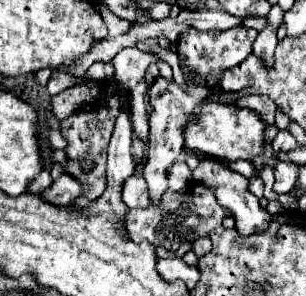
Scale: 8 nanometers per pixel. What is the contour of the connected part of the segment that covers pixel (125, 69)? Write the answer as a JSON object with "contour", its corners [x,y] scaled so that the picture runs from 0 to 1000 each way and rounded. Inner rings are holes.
{"contour":[[[402,166],[389,172],[363,213],[376,226],[376,267],[389,274],[389,287],[402,287],[408,301],[435,301],[474,253],[487,213],[510,209],[523,240],[523,253],[549,274],[565,270],[565,247],[556,220],[526,203],[516,189],[467,179],[454,166]]]}

